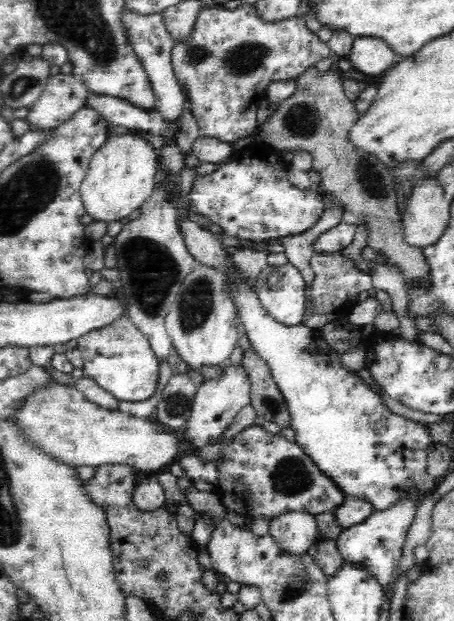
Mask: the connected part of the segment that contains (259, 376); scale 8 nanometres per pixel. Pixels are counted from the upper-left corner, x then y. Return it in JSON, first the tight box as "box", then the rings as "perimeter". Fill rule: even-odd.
{"box":[242,351,290,430],"perimeter":[[[255,351],[243,352],[242,367],[251,382],[251,405],[257,416],[262,416],[266,421],[276,423],[279,430],[289,427],[290,411],[286,406],[285,398],[278,390],[272,378],[270,369]]]}

